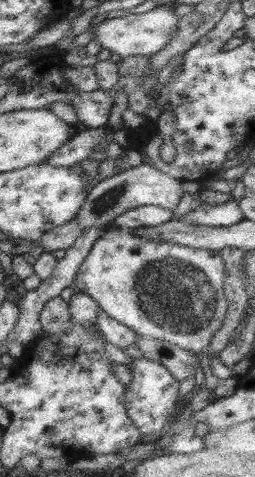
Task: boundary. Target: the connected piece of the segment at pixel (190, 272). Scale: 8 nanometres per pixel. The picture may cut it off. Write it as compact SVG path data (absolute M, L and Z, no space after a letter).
M126 228L104 231L94 241L74 276L79 293L89 296L98 308L140 337L152 337L177 345L190 353L204 352L213 333L221 326L227 302L222 293L224 262L217 251L192 249L168 242L135 237Z

